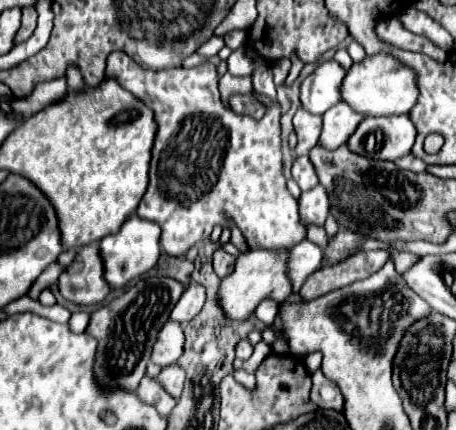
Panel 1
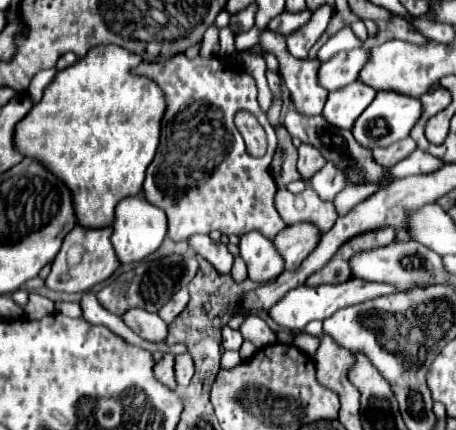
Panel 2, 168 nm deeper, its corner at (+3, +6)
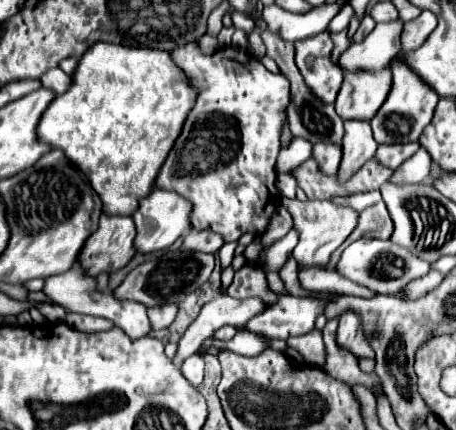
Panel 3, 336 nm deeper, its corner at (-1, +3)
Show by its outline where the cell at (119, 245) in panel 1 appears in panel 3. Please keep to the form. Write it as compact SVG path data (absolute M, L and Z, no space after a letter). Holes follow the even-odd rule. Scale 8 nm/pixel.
M154 187L152 193L140 201L138 211L132 215L138 231L134 241L138 253L152 253L170 247L178 237L190 231L190 213L192 213L192 205L182 195Z

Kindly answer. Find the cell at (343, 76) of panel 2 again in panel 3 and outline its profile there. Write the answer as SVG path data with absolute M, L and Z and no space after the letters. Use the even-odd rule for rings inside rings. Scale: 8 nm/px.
M402 19L378 23L374 31L362 41L350 45L350 49L340 57L340 67L344 71L380 71L390 65L392 57L398 55L400 47L400 33L402 33Z

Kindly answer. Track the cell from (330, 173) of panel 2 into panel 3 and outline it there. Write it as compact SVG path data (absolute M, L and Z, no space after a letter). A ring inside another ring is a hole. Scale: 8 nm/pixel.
M344 121L344 141L342 141L342 163L338 175L346 181L356 173L374 153L378 143L372 137L370 121Z

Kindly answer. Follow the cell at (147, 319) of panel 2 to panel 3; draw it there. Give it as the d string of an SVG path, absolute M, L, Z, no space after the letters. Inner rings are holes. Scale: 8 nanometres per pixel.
M72 267L66 273L60 273L60 275L54 275L54 277L46 277L42 293L46 295L46 299L50 303L56 303L56 305L64 307L66 311L84 313L84 315L96 315L96 317L104 317L104 319L114 321L116 327L120 327L124 333L128 333L134 339L144 337L144 335L150 333L150 321L148 321L148 315L146 315L146 307L142 303L122 301L122 299L116 299L112 293L98 291L96 289L96 277L86 275L82 267Z

